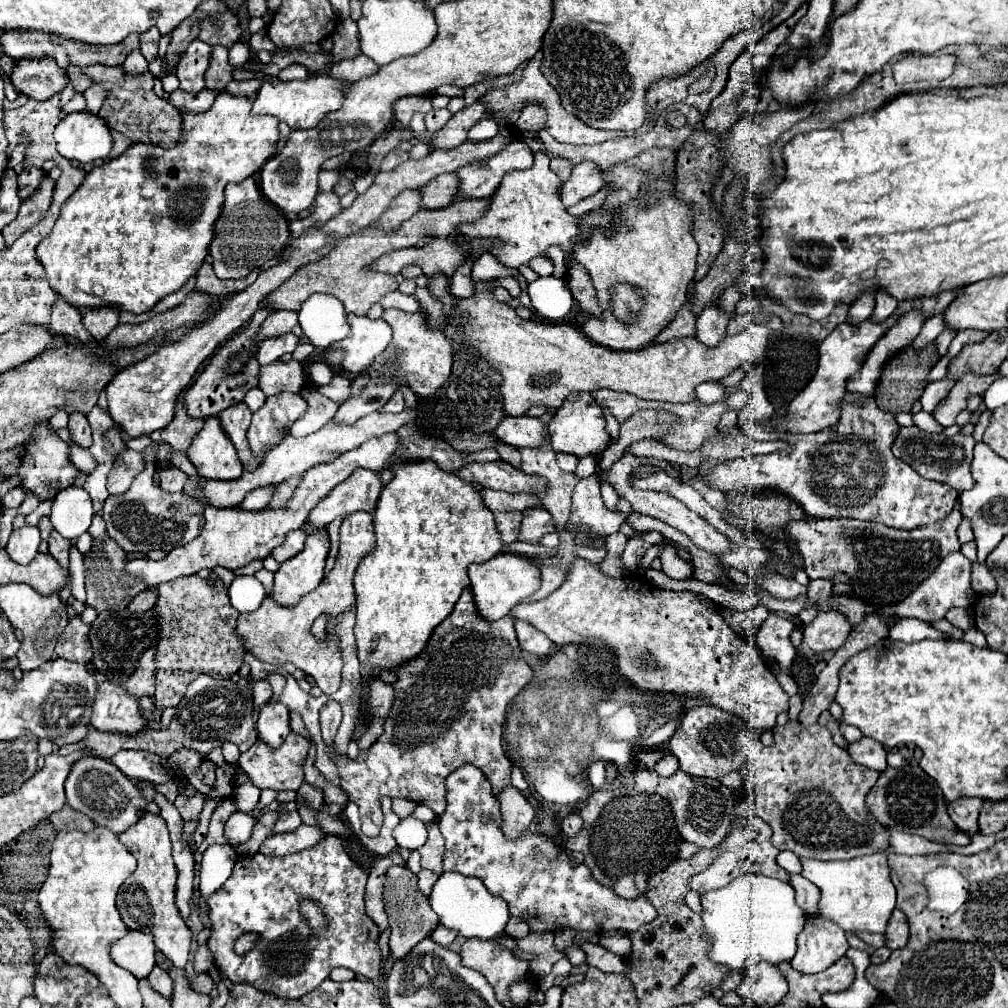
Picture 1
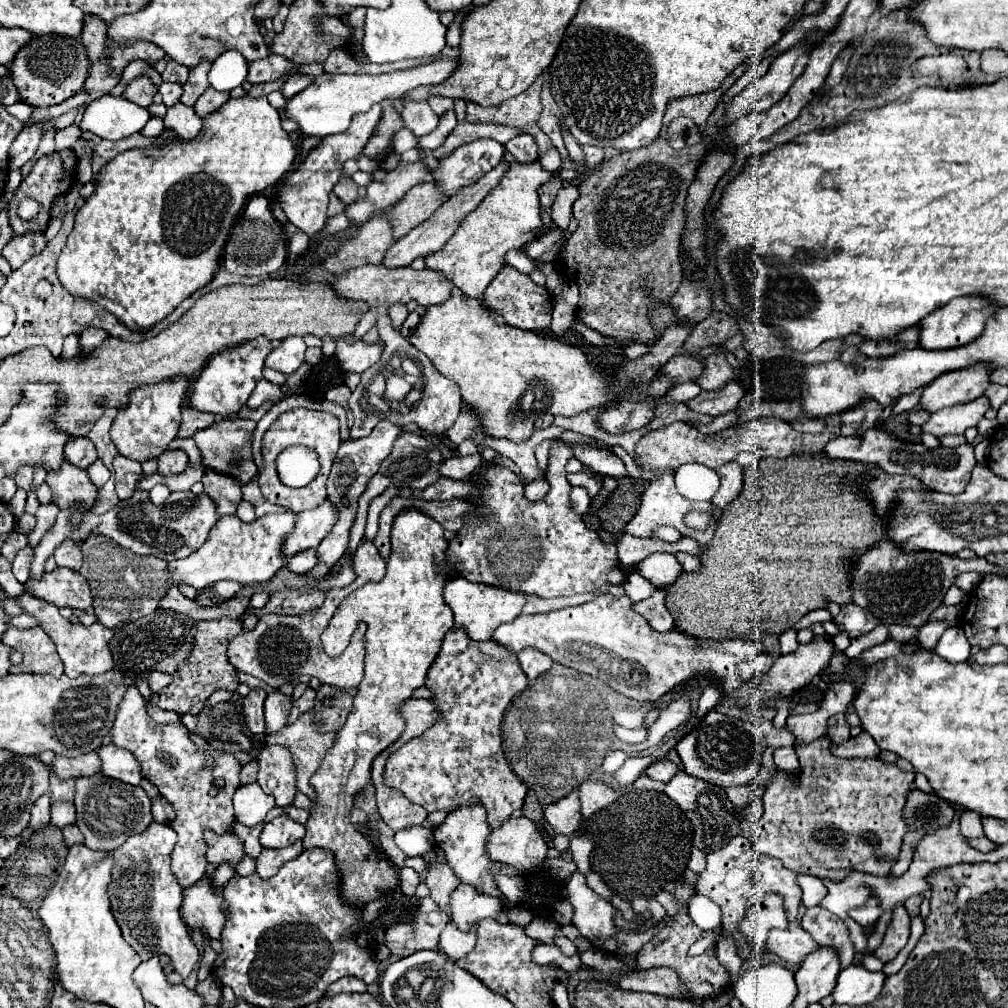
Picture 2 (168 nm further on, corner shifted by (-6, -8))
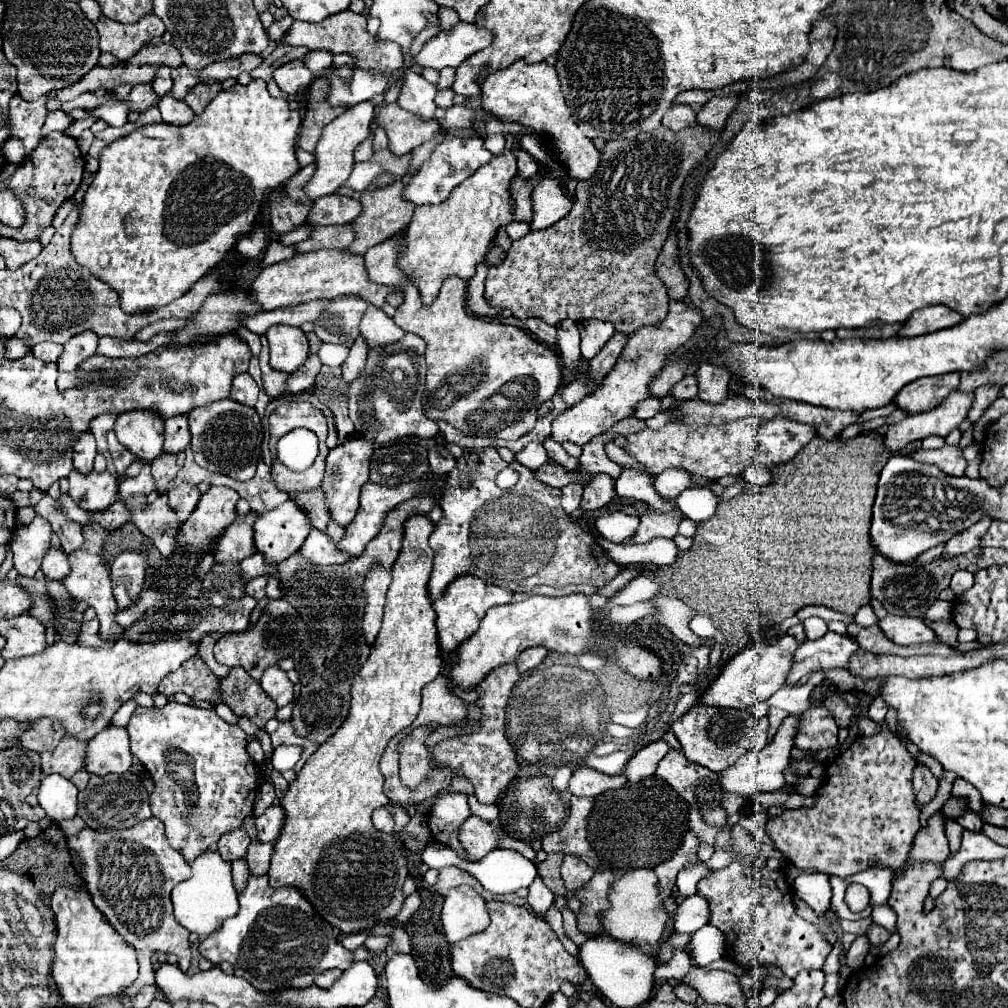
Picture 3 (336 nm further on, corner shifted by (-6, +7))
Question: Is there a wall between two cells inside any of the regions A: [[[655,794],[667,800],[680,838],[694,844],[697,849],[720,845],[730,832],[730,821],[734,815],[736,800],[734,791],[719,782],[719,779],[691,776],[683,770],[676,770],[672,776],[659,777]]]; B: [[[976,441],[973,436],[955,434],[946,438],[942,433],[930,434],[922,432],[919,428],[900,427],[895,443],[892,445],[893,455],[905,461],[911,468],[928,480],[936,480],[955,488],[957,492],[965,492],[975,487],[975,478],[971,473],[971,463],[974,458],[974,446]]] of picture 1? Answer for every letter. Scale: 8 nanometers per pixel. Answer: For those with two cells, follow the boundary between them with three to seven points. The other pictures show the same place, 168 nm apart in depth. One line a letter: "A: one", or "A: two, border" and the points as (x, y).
A: one
B: one

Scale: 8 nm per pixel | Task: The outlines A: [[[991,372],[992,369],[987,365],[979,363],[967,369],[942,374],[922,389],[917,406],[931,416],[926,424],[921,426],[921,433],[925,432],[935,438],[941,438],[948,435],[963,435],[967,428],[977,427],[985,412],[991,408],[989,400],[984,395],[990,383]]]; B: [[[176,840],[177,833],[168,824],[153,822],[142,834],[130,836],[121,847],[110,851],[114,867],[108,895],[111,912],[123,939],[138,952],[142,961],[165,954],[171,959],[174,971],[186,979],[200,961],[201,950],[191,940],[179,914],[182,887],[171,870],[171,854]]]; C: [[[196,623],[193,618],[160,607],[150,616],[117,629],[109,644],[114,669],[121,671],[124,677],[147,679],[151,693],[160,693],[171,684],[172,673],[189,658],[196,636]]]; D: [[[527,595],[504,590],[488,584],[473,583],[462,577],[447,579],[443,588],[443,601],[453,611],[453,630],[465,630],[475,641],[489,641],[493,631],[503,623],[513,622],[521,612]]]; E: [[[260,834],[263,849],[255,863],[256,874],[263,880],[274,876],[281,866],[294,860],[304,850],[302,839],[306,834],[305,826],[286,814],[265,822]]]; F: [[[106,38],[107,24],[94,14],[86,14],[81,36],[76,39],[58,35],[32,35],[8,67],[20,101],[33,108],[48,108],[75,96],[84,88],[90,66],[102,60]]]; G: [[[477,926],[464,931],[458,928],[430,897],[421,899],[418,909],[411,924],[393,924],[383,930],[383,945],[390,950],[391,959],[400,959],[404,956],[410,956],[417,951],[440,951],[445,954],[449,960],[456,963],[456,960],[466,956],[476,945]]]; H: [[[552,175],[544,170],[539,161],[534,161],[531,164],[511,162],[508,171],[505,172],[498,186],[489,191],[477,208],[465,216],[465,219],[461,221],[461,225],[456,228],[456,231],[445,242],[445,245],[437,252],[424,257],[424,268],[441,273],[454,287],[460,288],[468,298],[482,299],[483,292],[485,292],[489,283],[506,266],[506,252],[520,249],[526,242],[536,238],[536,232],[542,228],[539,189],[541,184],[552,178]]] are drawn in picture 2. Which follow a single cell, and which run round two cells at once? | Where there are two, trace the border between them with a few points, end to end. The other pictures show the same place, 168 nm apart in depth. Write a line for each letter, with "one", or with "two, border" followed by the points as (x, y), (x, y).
A: two, border (983, 395), (971, 401), (938, 409), (931, 414)
B: one
C: two, border (171, 673), (155, 670), (147, 679)
D: one
E: two, border (301, 841), (297, 840), (284, 847), (263, 848)
F: two, border (81, 36), (82, 46), (92, 64)
G: two, border (450, 921), (440, 931), (437, 949)
H: one

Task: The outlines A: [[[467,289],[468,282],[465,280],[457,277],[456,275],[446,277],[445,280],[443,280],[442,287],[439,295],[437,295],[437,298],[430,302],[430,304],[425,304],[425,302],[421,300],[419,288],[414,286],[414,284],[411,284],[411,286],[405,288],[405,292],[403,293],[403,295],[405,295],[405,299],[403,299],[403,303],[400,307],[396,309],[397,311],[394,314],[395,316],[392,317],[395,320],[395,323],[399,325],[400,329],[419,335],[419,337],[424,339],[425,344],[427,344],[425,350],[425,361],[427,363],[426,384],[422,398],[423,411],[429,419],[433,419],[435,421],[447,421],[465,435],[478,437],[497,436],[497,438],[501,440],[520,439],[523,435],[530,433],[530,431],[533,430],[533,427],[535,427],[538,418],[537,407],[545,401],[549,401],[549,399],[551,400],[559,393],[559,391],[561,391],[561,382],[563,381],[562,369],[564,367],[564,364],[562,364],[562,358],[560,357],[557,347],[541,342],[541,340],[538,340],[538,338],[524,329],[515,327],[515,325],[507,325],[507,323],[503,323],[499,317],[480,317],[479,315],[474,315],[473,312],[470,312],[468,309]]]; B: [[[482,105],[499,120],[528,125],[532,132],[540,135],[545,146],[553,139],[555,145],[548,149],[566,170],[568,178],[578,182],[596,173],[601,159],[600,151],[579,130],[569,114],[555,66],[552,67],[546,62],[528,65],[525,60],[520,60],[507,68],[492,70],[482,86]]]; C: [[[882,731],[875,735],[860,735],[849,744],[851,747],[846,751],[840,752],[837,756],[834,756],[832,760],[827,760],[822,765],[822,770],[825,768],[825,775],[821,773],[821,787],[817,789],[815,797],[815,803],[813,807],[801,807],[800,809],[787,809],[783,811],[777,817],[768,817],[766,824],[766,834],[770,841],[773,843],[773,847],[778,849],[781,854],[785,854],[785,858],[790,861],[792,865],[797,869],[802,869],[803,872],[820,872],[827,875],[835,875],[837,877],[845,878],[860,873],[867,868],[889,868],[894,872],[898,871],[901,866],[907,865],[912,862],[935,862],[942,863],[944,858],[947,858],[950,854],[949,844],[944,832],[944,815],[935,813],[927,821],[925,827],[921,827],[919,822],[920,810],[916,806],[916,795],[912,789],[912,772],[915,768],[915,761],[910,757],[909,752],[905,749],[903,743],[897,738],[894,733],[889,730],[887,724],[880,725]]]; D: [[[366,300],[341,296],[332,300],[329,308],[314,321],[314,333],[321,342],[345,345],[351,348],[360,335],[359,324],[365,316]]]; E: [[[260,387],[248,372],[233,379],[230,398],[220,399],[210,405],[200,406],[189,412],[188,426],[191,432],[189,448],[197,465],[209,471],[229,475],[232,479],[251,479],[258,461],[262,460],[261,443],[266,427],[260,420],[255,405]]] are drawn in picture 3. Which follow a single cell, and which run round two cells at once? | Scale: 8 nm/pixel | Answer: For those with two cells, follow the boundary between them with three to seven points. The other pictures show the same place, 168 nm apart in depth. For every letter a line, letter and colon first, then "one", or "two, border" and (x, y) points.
A: one
B: one
C: two, border (920, 826), (908, 850), (908, 860)
D: one
E: two, border (230, 399), (242, 403), (254, 407)

